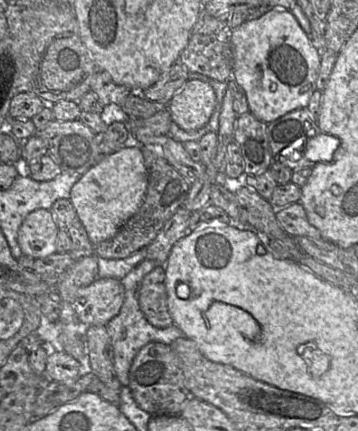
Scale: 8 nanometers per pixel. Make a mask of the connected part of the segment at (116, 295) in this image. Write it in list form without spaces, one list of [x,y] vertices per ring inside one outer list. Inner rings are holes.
[[[98,278],[77,291],[73,307],[82,327],[106,326],[120,312],[125,290],[120,280]]]

